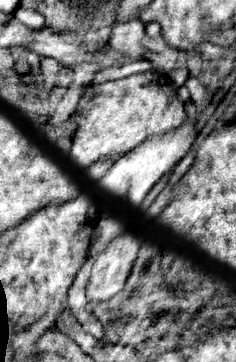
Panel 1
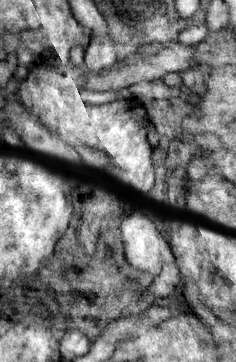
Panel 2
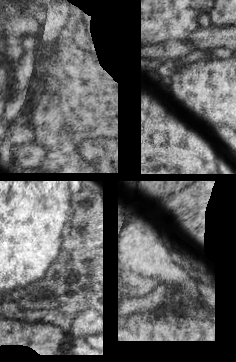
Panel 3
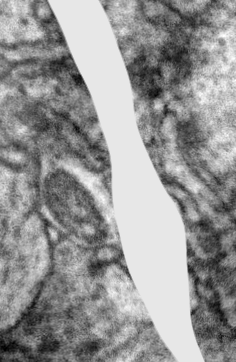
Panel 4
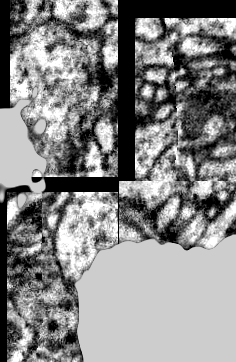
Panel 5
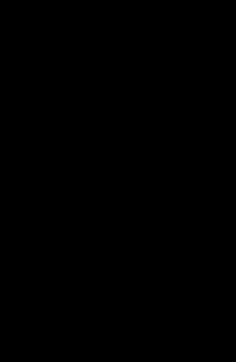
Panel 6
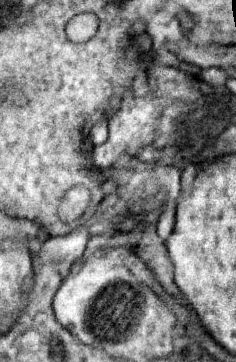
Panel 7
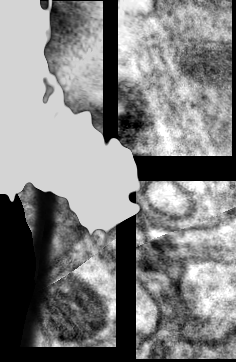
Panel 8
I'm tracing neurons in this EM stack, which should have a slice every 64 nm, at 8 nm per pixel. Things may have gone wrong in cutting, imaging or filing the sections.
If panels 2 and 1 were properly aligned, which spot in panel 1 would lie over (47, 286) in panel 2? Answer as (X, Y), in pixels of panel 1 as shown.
(205, 304)

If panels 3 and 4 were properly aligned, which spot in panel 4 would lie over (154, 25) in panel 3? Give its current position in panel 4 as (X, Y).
(4, 27)

